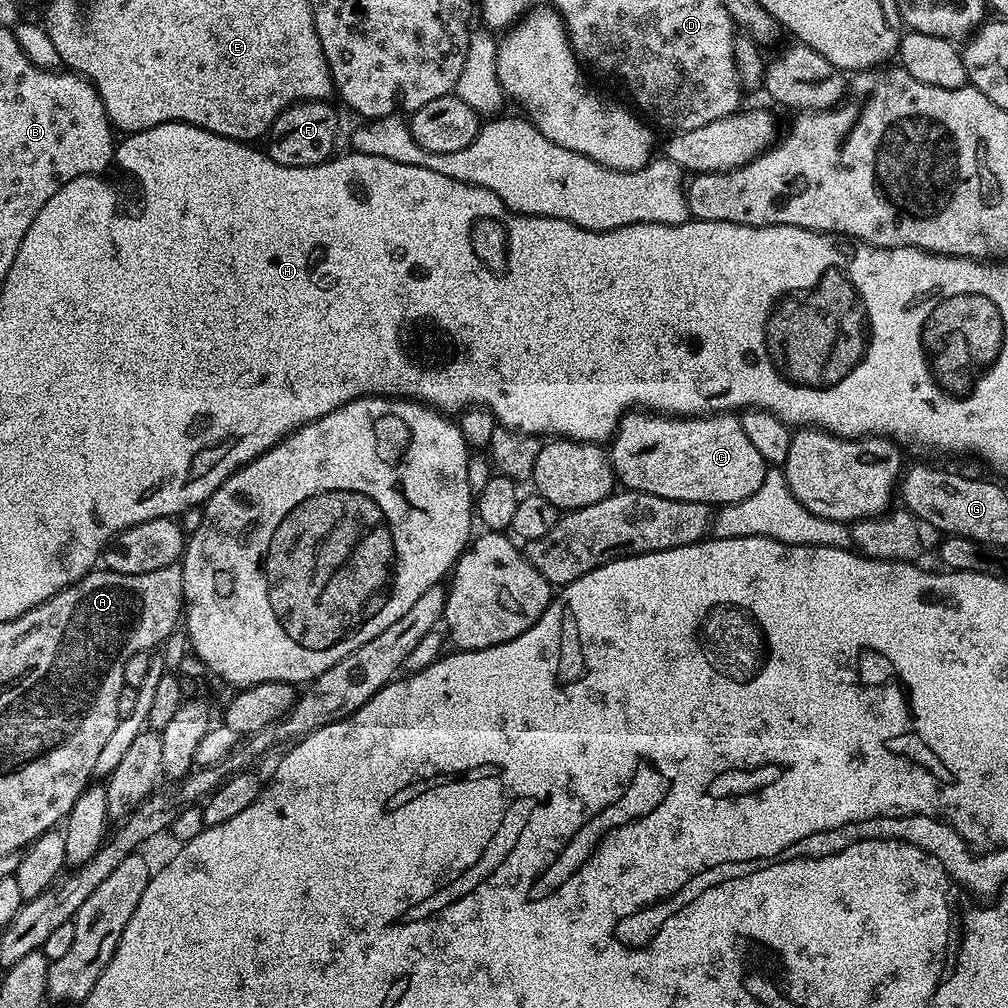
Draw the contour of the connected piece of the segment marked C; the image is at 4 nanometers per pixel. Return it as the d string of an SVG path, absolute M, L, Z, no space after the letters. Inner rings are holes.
M635 409L620 419L610 444L610 459L617 481L629 491L652 493L676 501L700 501L723 506L748 498L762 486L768 465L752 445L737 415L713 413L700 417L671 417L651 410Z

